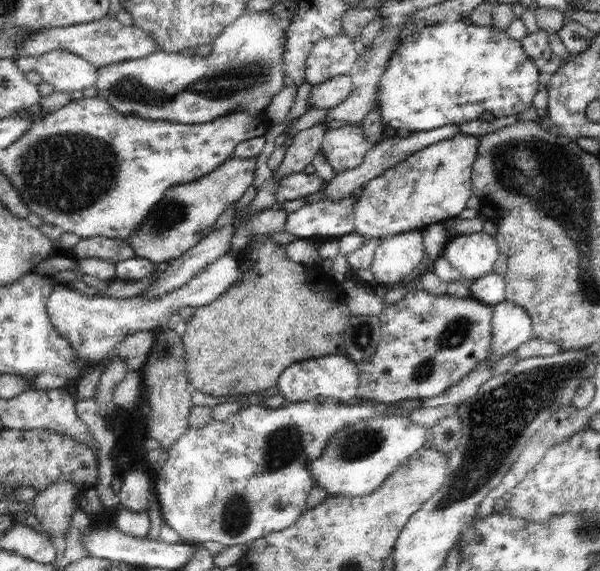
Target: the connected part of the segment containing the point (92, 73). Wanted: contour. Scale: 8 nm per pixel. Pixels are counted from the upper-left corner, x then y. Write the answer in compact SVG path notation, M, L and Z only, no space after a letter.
M49 51L36 59L35 71L42 83L53 85L54 91L83 91L95 85L98 68L86 59L68 51Z

